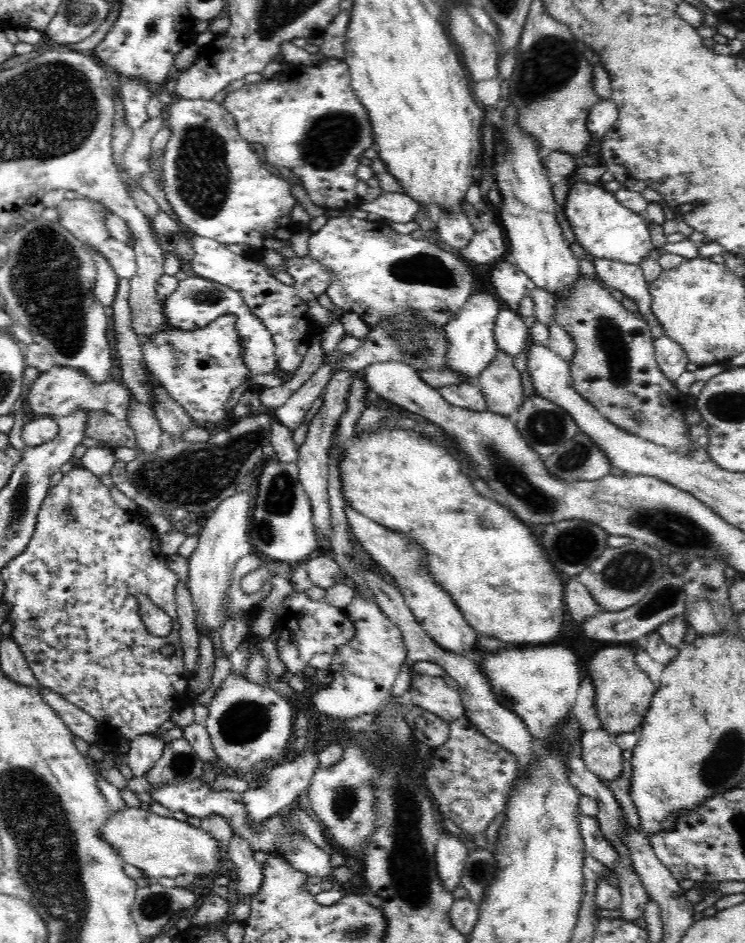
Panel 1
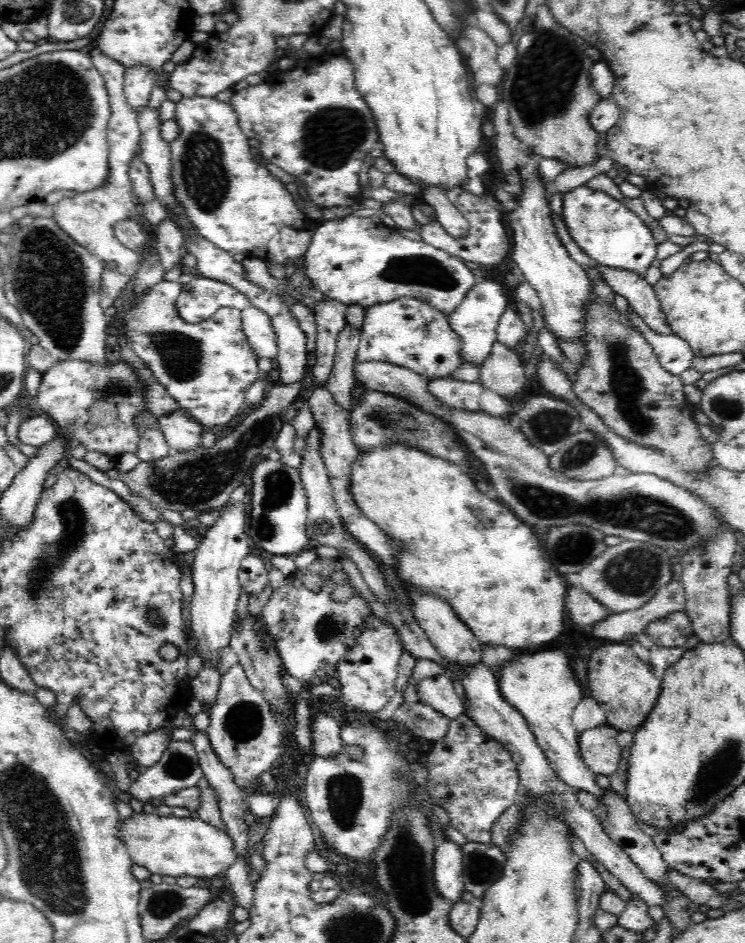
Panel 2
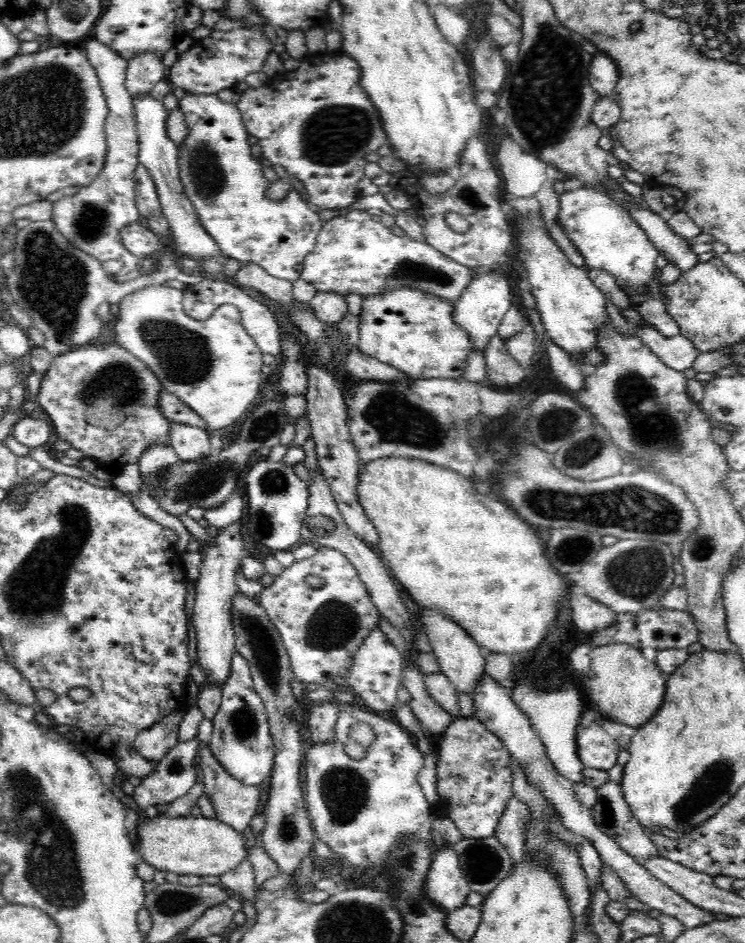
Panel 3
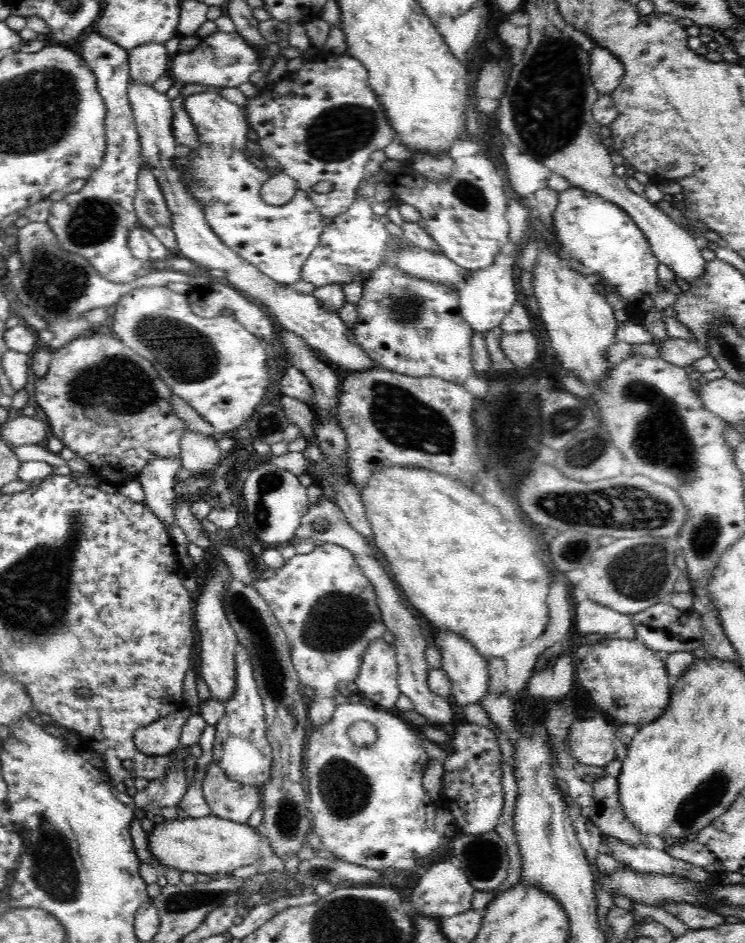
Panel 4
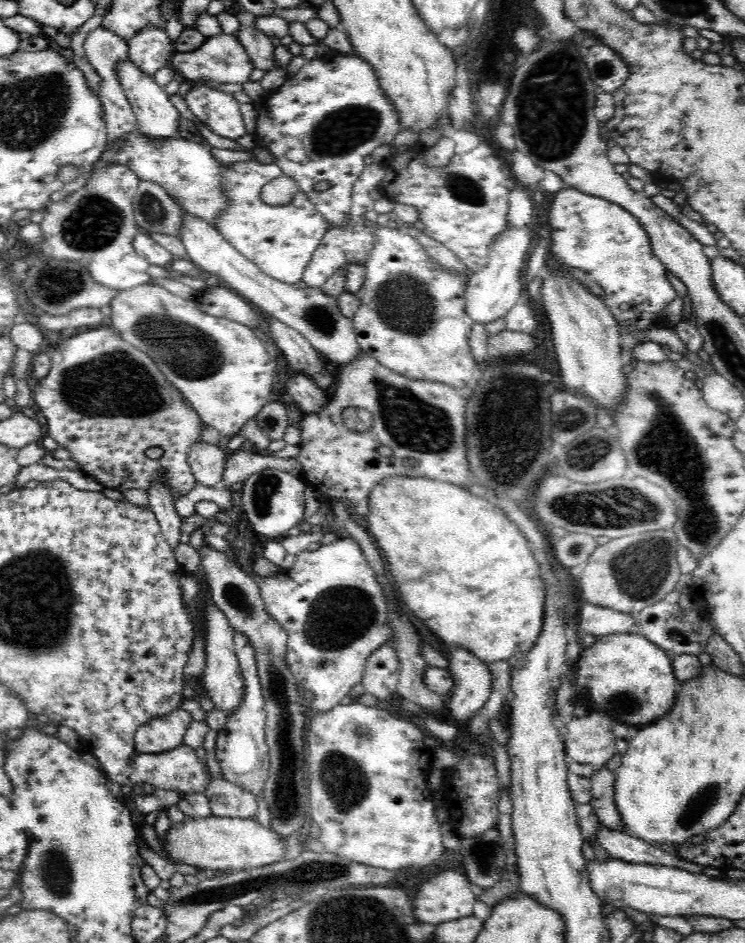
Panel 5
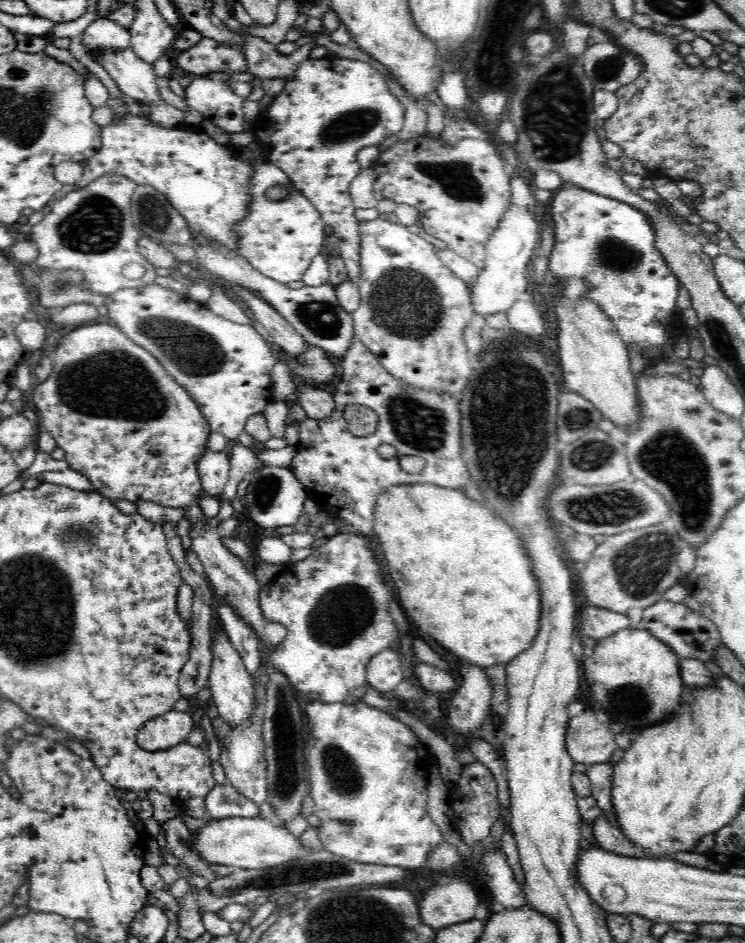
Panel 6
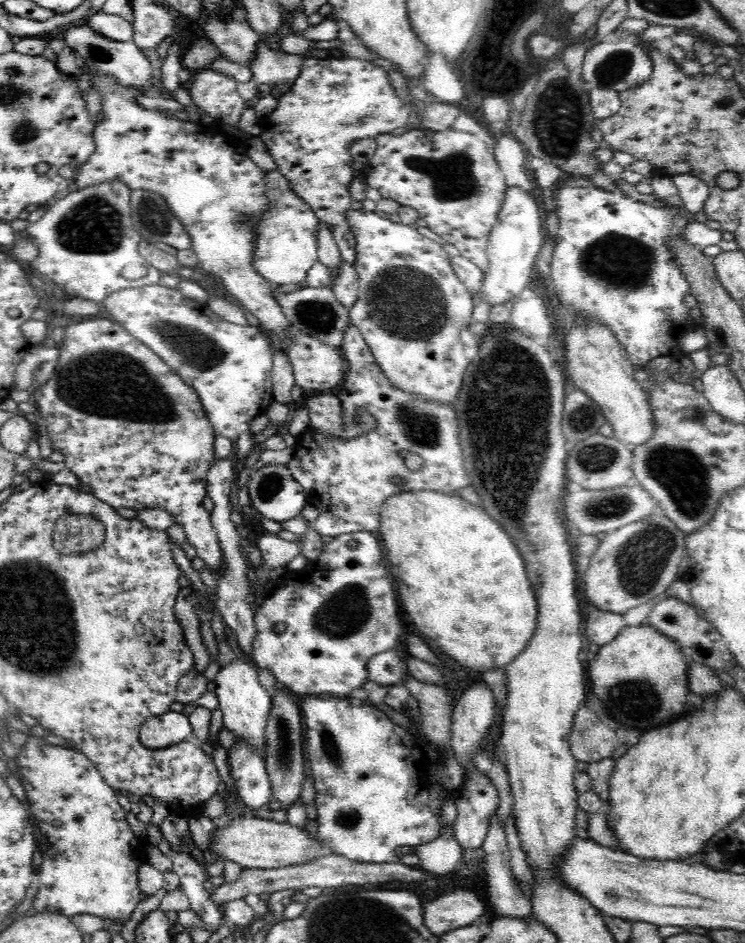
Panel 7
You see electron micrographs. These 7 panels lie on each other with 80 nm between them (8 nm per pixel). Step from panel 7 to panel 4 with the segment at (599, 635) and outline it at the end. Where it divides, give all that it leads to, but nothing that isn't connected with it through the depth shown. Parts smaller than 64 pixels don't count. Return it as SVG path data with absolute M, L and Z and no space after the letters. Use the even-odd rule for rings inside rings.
M578 595L577 600L575 619L580 634L617 634L630 620L626 614L615 612L612 608L600 605L581 595Z

